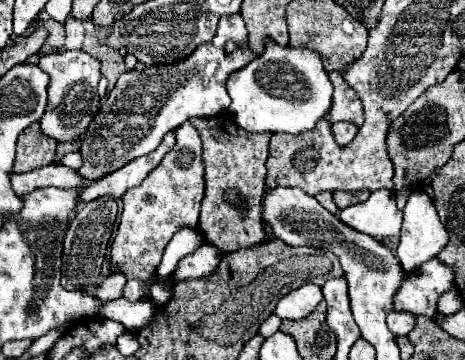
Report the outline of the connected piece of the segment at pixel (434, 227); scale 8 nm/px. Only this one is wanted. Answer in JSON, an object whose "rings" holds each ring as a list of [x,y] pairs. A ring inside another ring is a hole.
{"rings":[[[422,190],[411,193],[404,206],[403,215],[402,236],[400,236],[400,244],[398,244],[396,254],[398,254],[402,270],[412,272],[420,264],[432,260],[436,256],[436,252],[440,252],[444,248],[444,244],[448,242],[448,232],[444,232],[444,226],[440,224],[440,218],[436,214],[436,208],[434,208],[432,200]]]}

